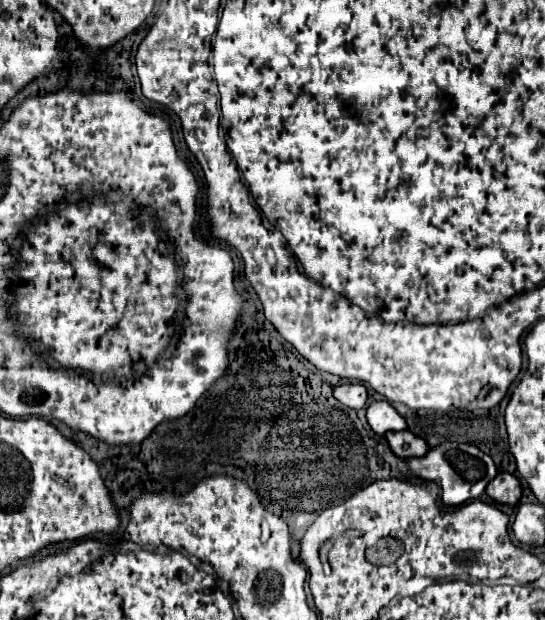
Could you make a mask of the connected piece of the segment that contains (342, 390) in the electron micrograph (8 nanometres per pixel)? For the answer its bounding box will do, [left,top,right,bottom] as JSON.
[334,384,366,410]

